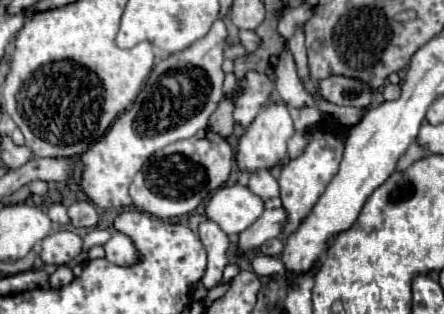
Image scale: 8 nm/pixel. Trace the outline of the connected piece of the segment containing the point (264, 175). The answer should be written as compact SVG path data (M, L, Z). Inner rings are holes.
M268 170L252 172L252 174L250 174L248 188L250 188L256 196L260 196L260 198L264 198L264 200L268 200L268 198L276 198L276 196L280 194L280 190L278 190L278 182L276 182L276 178L274 178Z

